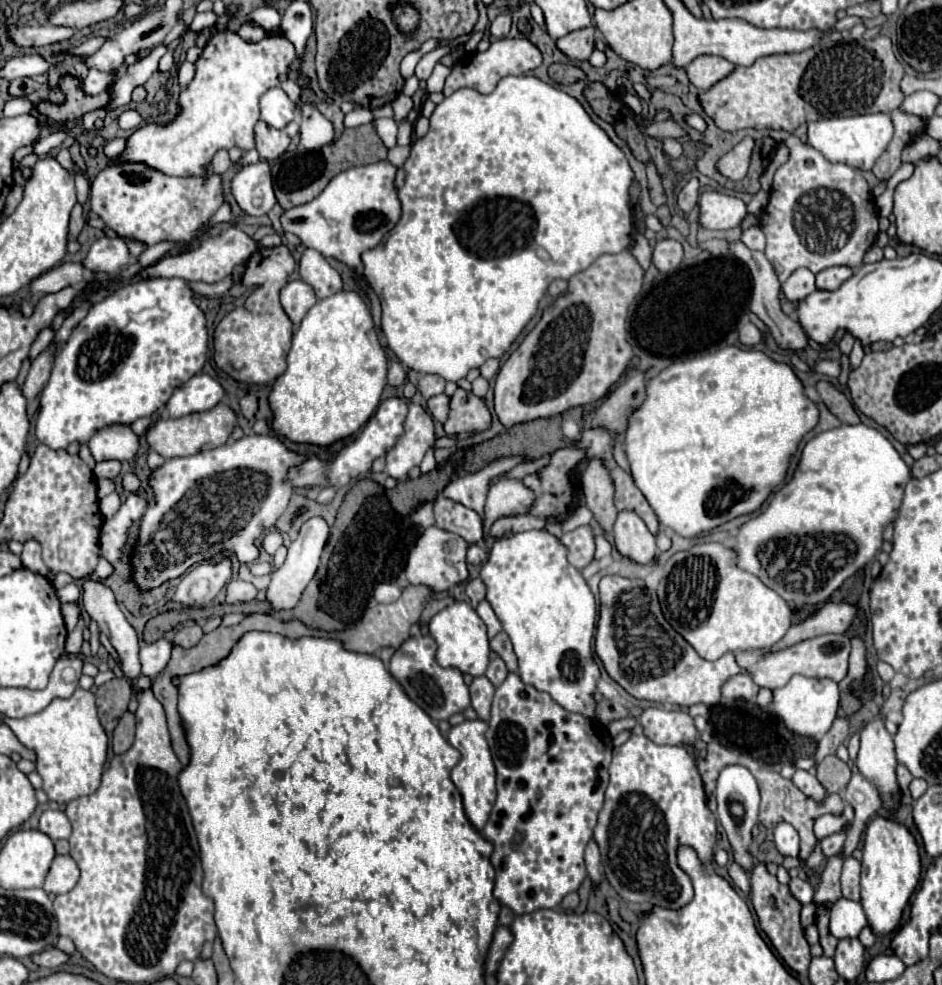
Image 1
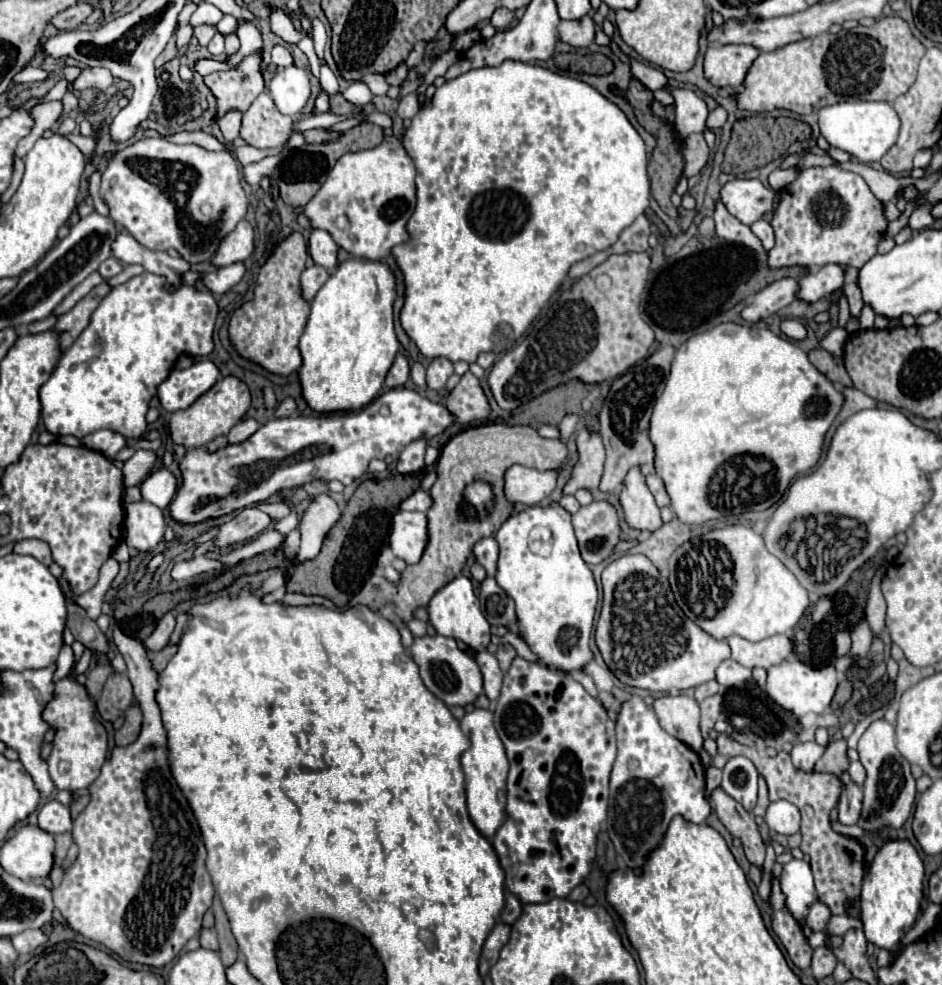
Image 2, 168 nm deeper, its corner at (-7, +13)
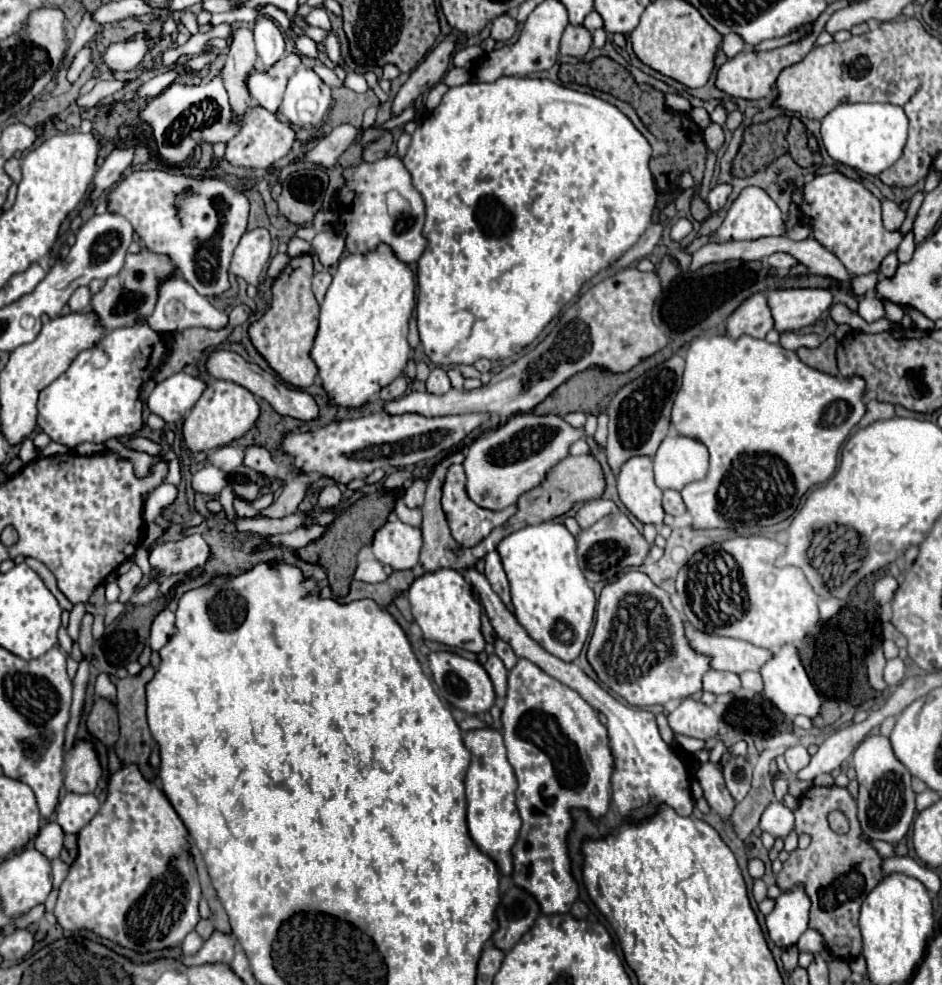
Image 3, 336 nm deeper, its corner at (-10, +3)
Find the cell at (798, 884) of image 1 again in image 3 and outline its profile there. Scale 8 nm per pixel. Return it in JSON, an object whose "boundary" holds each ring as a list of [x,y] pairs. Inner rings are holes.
{"boundary":[[[796,883],[790,891],[784,891],[776,899],[774,911],[766,915],[766,927],[770,939],[778,947],[788,949],[798,943],[800,935],[808,929],[810,905],[810,897],[802,883]]]}

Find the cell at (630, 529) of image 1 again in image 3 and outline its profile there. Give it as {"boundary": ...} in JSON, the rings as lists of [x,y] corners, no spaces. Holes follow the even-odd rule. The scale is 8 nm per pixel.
{"boundary":[[[630,459],[618,475],[618,495],[628,511],[644,525],[662,525],[662,491],[654,483],[652,459]]]}

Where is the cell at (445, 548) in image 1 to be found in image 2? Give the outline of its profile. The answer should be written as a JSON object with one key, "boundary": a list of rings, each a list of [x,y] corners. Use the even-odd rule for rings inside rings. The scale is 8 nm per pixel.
{"boundary":[[[399,511],[393,515],[389,549],[405,563],[417,563],[427,545],[427,517],[417,511]]]}

